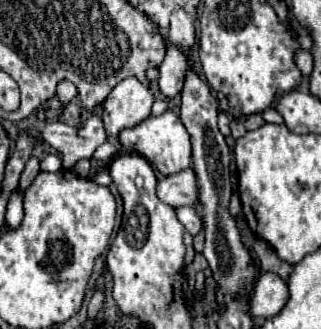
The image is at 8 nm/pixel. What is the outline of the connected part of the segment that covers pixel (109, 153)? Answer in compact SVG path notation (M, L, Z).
M106 141L104 144L99 146L93 154L93 159L95 160L109 160L111 159L117 151L117 143L112 141Z

